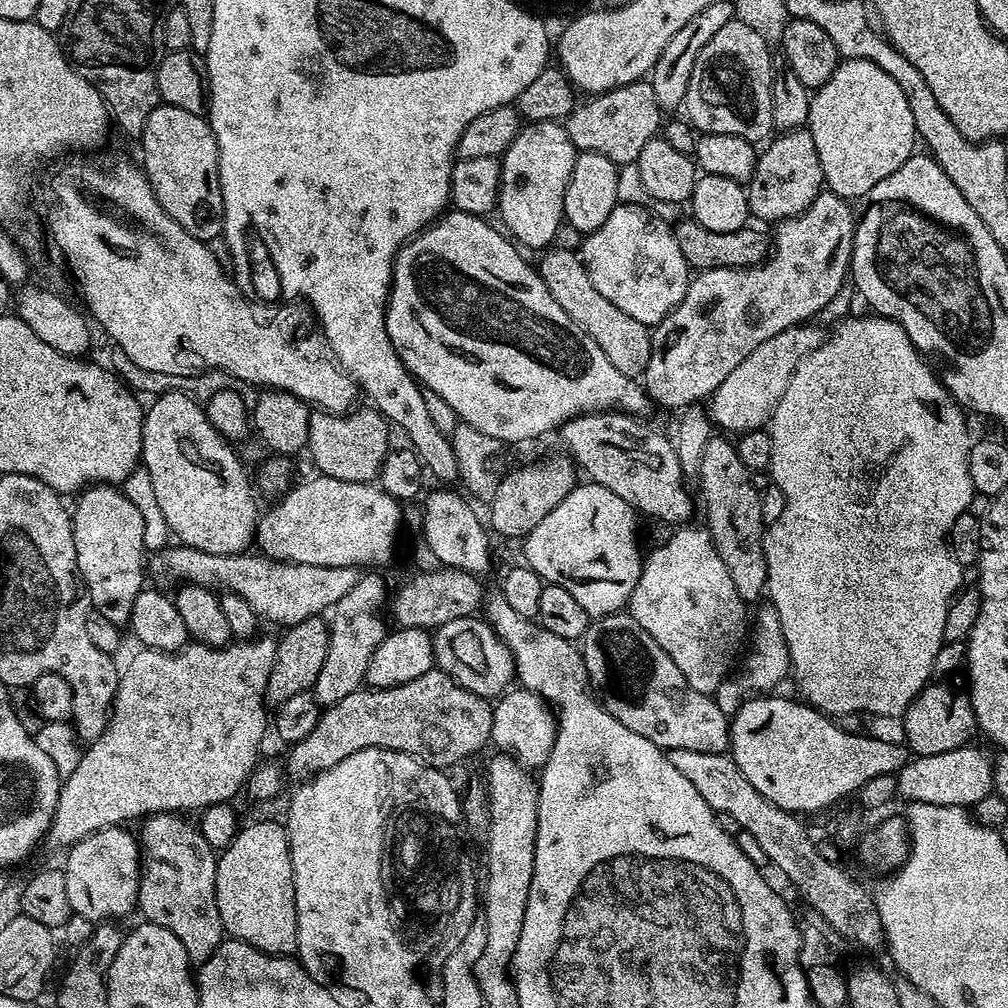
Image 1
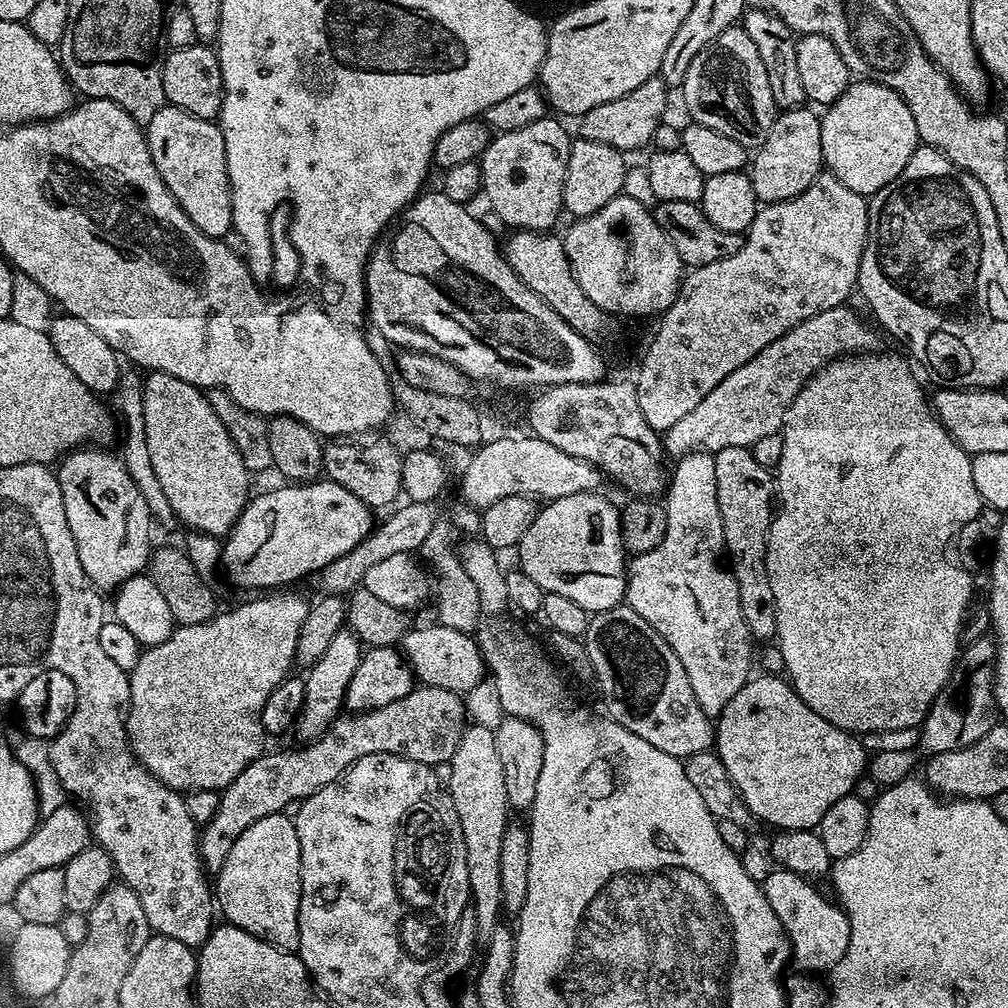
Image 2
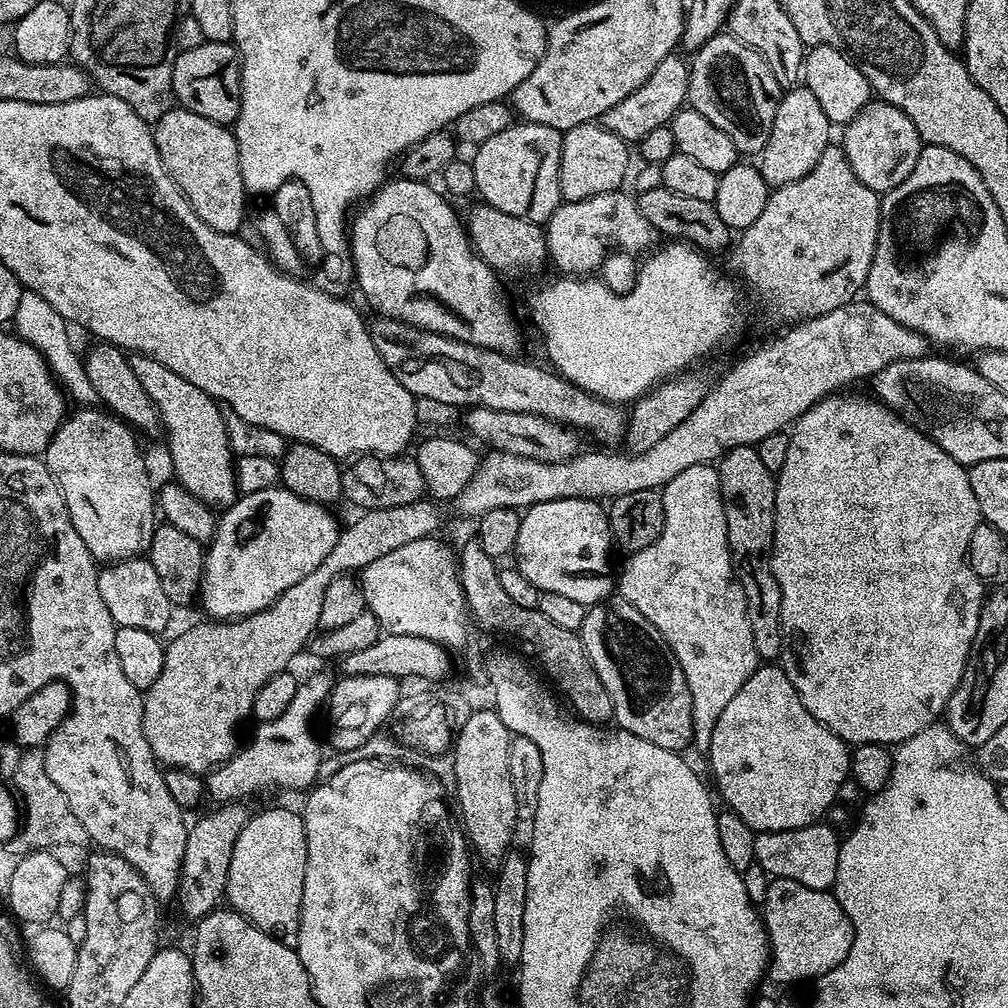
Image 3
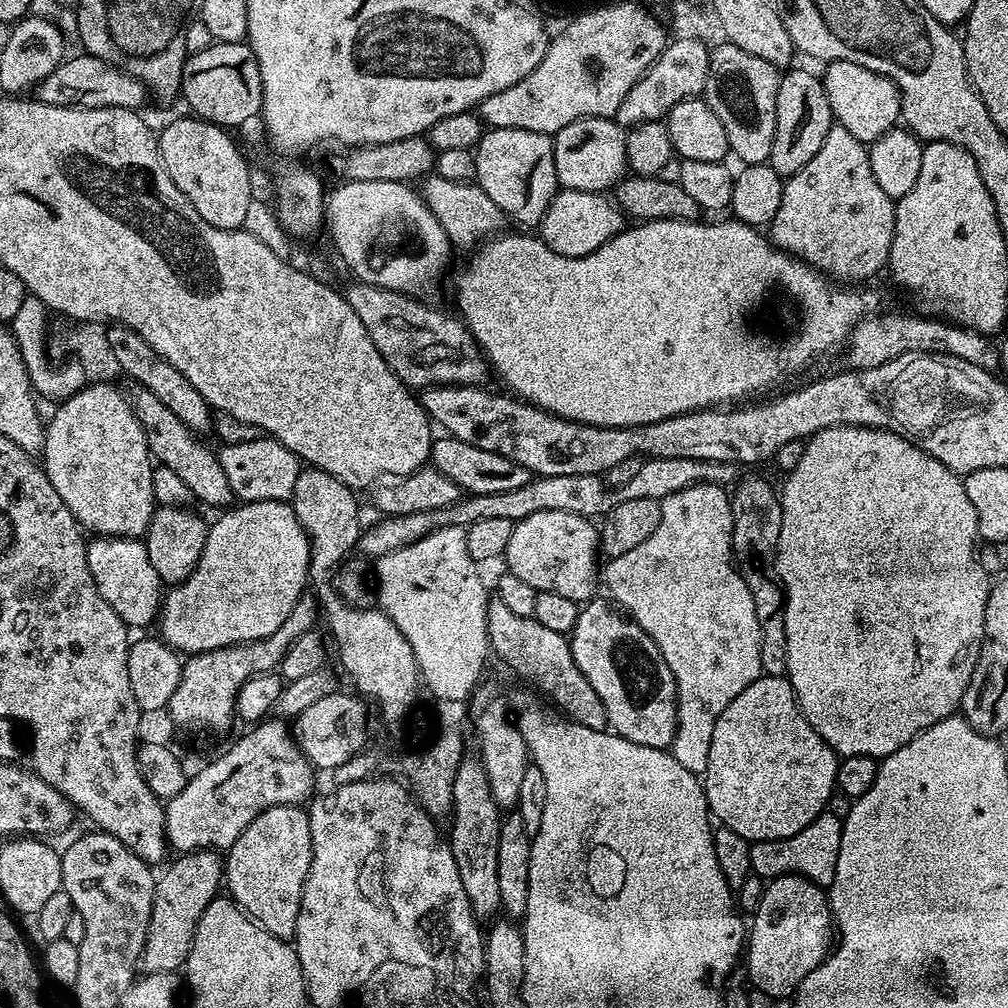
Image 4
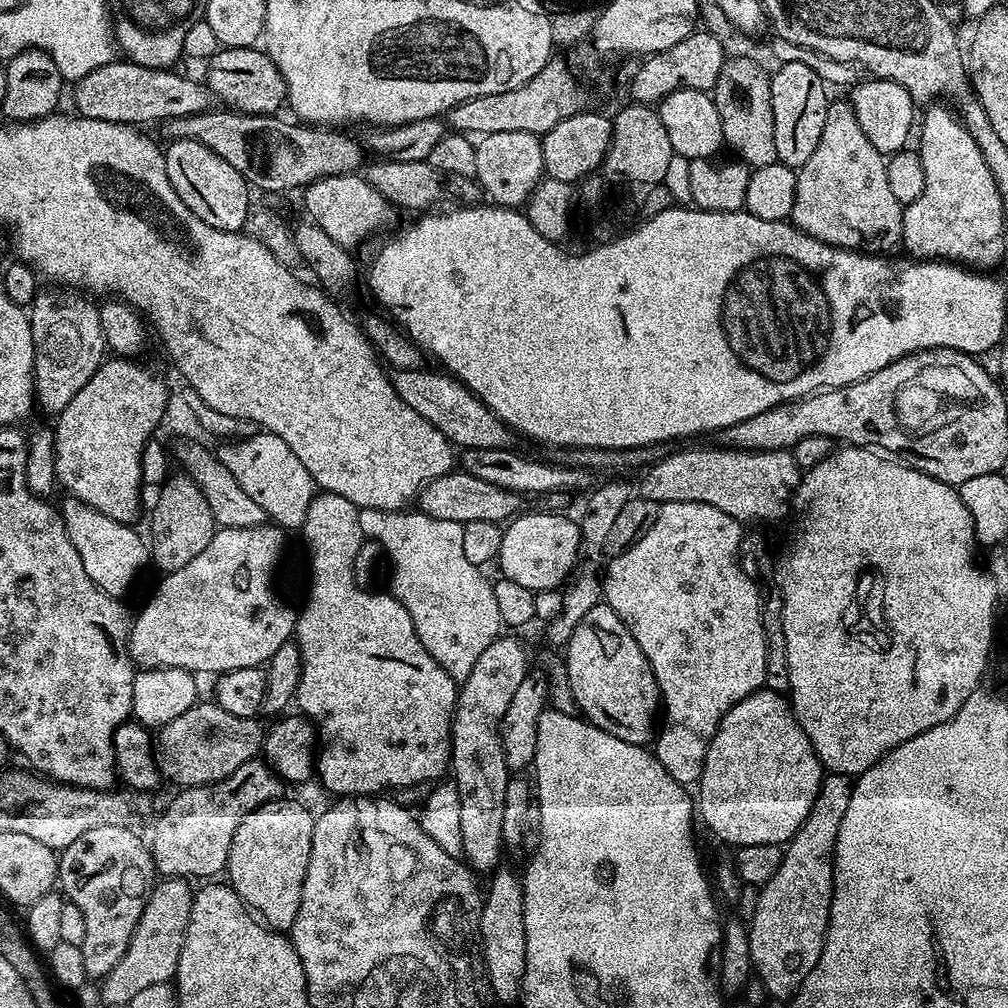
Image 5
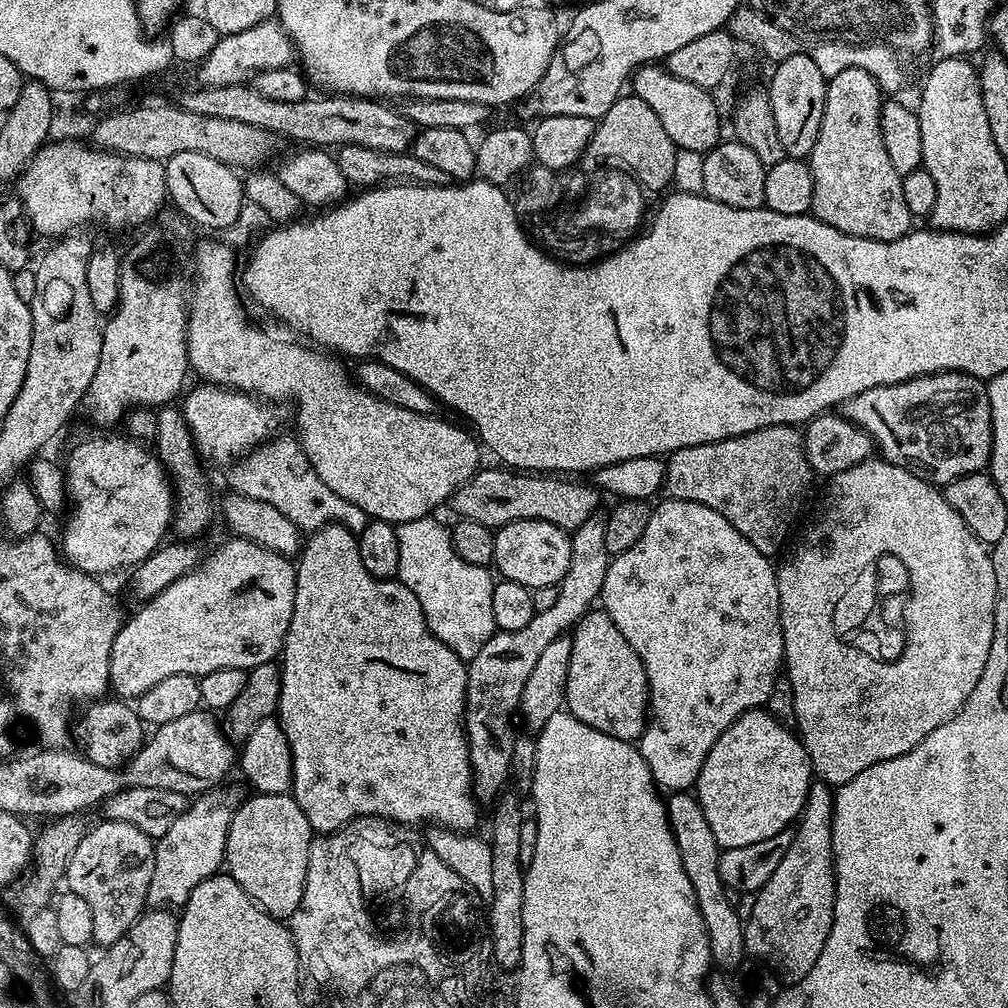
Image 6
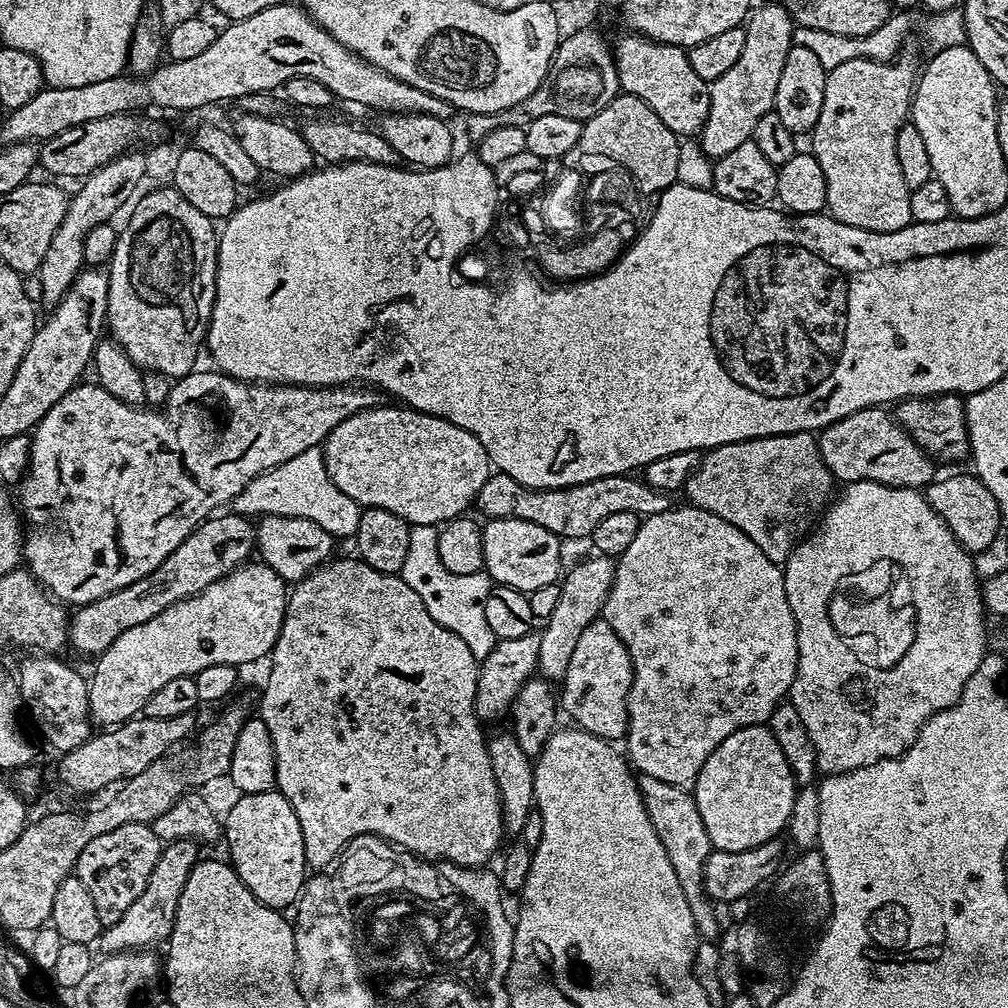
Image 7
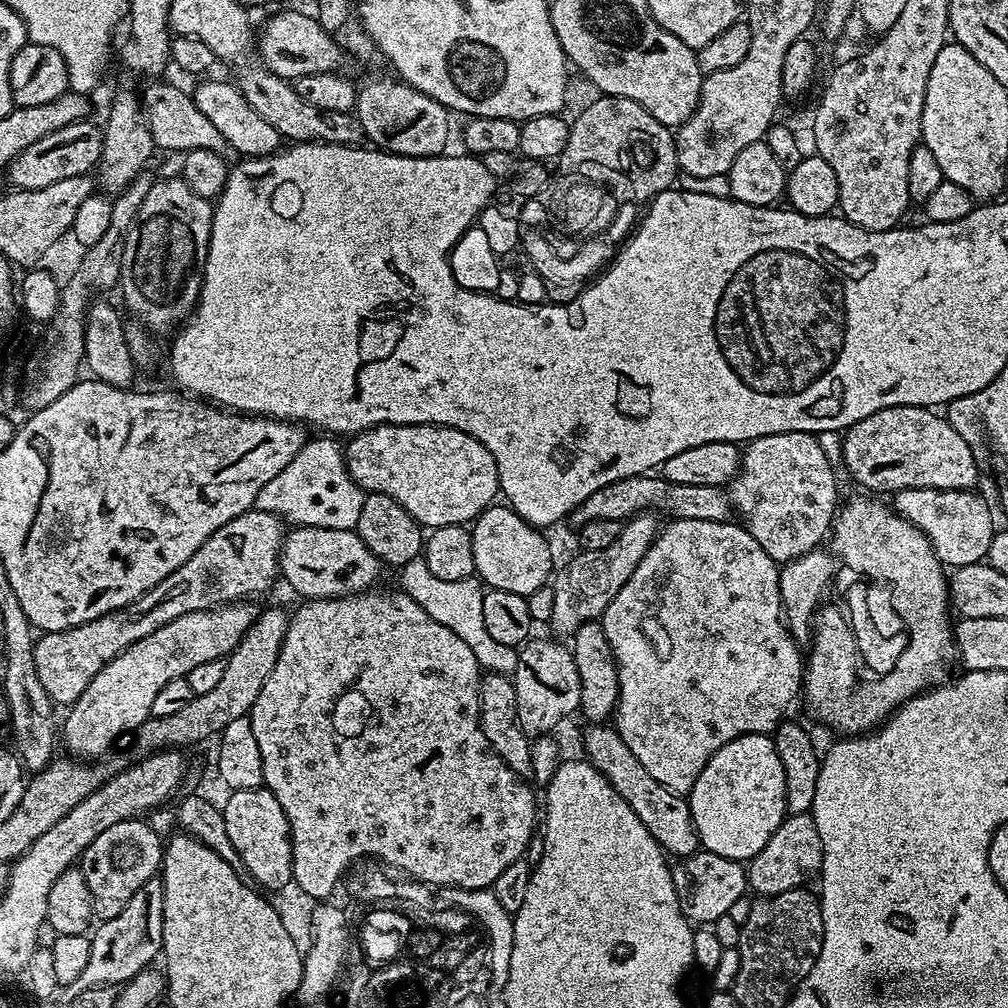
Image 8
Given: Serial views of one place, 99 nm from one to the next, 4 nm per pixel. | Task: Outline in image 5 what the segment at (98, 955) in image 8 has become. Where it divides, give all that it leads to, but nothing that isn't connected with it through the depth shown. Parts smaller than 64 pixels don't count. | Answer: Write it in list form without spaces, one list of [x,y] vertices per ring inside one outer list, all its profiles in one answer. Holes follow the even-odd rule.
[[[257,758],[247,760],[242,766],[238,766],[238,770],[234,770],[234,774],[230,774],[226,778],[222,778],[217,784],[203,784],[197,788],[185,788],[177,791],[177,796],[168,804],[168,809],[161,814],[156,820],[156,829],[152,832],[152,840],[150,836],[150,847],[152,850],[152,860],[156,863],[156,871],[164,878],[193,878],[192,876],[208,876],[204,878],[212,878],[215,872],[223,873],[228,866],[228,855],[230,854],[230,842],[234,838],[234,830],[238,830],[238,826],[242,826],[242,818],[246,818],[246,814],[250,814],[256,808],[261,808],[264,804],[270,803],[271,800],[281,799],[282,781],[263,759]]]

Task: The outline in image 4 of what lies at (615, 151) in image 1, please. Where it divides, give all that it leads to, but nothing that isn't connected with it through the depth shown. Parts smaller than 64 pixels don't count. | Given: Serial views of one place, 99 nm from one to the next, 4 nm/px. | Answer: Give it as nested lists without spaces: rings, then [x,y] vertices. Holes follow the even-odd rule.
[[[669,39],[664,52],[645,70],[644,77],[630,86],[630,94],[622,98],[622,106],[618,106],[614,117],[616,123],[627,130],[642,122],[664,120],[668,111],[678,106],[678,102],[699,97],[706,86],[709,51],[709,46],[702,41]]]

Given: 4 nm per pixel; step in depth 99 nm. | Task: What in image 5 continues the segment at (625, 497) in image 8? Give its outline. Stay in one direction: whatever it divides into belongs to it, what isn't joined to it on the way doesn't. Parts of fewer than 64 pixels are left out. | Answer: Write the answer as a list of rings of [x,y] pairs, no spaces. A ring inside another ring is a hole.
[[[453,470],[442,474],[442,478],[434,478],[422,489],[418,497],[418,508],[430,518],[463,525],[479,520],[500,524],[513,519],[521,511],[520,500],[521,493],[502,490],[490,482],[482,482],[482,478],[474,478],[474,474]]]

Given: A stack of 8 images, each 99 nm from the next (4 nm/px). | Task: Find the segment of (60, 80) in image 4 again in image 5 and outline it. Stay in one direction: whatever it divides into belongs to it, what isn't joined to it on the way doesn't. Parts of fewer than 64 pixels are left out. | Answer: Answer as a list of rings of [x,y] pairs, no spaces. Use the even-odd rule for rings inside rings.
[[[116,58],[111,63],[98,66],[90,74],[75,81],[75,111],[86,118],[102,122],[118,122],[145,126],[155,120],[167,122],[174,118],[193,116],[209,111],[210,93],[207,83],[179,76],[176,70],[138,66],[126,58]]]

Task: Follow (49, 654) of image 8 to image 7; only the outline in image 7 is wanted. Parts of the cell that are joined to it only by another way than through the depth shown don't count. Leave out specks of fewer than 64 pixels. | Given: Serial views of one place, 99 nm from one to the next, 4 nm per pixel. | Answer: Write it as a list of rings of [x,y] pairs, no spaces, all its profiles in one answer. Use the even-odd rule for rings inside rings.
[[[213,514],[207,520],[203,520],[185,538],[182,546],[178,546],[178,550],[174,550],[170,554],[170,558],[166,558],[166,562],[162,562],[162,566],[158,566],[158,570],[154,570],[146,578],[142,578],[122,590],[114,590],[114,594],[106,594],[106,598],[98,598],[89,604],[79,605],[71,617],[68,630],[71,647],[76,647],[84,656],[99,657],[100,653],[105,652],[110,646],[110,642],[114,642],[114,638],[118,638],[118,634],[122,634],[122,630],[130,630],[130,626],[150,622],[150,618],[154,618],[154,614],[162,614],[162,610],[166,610],[166,606],[206,590],[214,582],[218,582],[223,576],[230,574],[245,563],[251,557],[248,555],[253,555],[254,552],[253,525],[242,516],[235,514],[220,515],[224,514]]]

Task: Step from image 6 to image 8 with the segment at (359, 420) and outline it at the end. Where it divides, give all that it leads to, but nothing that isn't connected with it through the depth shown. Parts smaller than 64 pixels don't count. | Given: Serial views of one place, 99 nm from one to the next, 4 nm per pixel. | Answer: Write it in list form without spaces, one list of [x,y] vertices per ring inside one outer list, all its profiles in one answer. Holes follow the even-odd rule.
[[[380,424],[377,428],[368,428],[365,432],[356,433],[347,441],[344,448],[344,461],[348,467],[350,478],[354,478],[354,482],[358,487],[363,488],[365,493],[377,492],[394,498],[398,502],[398,506],[402,506],[402,510],[406,510],[406,514],[413,516],[417,522],[428,530],[450,526],[451,524],[467,525],[469,522],[475,521],[480,513],[492,507],[500,492],[498,466],[494,462],[494,454],[490,454],[490,450],[486,450],[486,446],[482,446],[482,442],[478,442],[470,434],[466,434],[457,428],[447,428],[441,424]]]

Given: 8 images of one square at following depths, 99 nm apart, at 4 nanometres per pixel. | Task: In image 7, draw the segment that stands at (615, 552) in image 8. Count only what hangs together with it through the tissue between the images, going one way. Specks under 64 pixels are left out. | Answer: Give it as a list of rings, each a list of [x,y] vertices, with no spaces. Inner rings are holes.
[[[592,554],[589,560],[576,564],[567,569],[566,575],[560,584],[560,597],[558,606],[554,606],[554,614],[543,621],[542,630],[538,635],[538,662],[536,667],[539,675],[549,682],[563,681],[566,666],[570,666],[570,657],[574,654],[574,645],[578,642],[582,630],[590,626],[590,622],[601,619],[604,603],[612,589],[614,574],[616,573],[616,560],[611,556]],[[568,576],[568,577],[567,577]]]

